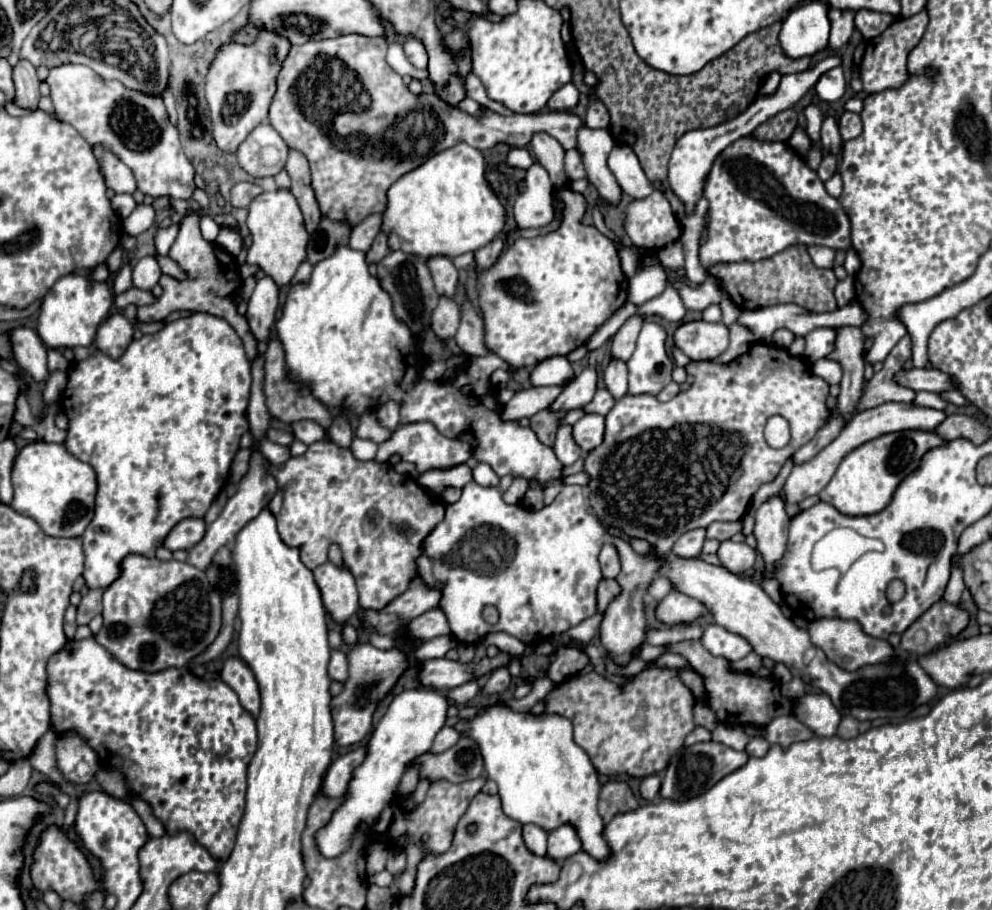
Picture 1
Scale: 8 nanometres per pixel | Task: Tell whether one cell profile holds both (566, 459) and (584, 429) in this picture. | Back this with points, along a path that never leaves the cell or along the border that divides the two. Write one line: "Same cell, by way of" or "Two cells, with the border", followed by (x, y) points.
Two cells, with the border (572, 426), (573, 440), (575, 440), (575, 442), (582, 448), (582, 453), (584, 455)

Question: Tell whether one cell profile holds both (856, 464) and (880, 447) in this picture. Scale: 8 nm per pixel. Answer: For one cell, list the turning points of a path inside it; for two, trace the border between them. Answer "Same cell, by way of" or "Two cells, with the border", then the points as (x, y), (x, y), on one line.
Same cell, by way of (861, 465)

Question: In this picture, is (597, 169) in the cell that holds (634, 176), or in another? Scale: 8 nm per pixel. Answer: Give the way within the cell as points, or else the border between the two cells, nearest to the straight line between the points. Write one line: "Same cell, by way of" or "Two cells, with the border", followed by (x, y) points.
Two cells, with the border (617, 144), (607, 158), (607, 166), (615, 175), (624, 193)

